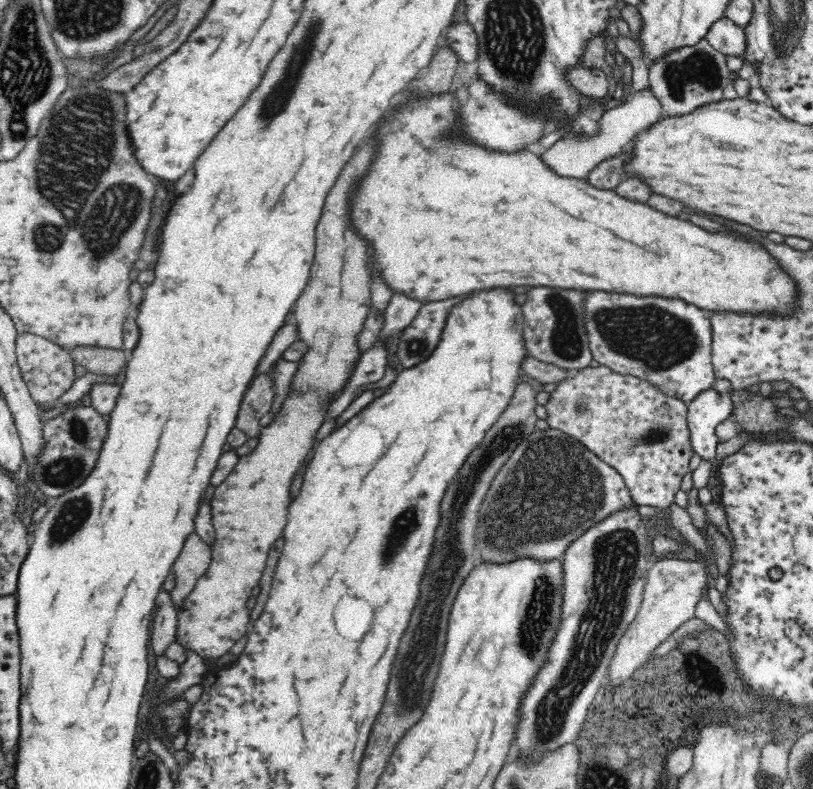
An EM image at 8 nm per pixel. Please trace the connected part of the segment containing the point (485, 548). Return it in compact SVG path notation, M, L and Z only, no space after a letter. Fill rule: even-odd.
M548 428L546 430L537 429L530 432L530 434L518 444L517 448L514 449L514 452L510 455L510 458L506 460L502 468L498 471L498 474L494 477L479 510L476 548L480 553L482 564L508 564L510 562L516 562L521 558L532 558L541 564L544 564L544 562L561 560L564 550L568 548L570 542L575 538L578 538L584 530L588 530L588 526L600 522L602 518L606 518L606 516L610 516L612 512L616 512L616 510L628 506L630 502L633 502L633 498L628 492L628 487L624 484L624 479L622 479L620 473L618 473L616 469L598 458L598 455L588 453L588 450L586 450L579 441L576 441L568 434L554 428Z

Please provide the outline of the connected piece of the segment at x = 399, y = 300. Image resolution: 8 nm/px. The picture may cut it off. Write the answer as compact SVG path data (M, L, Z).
M400 292L393 294L385 309L384 328L381 336L397 336L404 331L420 314L424 302Z

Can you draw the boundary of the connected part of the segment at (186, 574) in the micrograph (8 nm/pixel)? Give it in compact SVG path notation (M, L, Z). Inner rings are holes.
M195 531L190 532L173 566L175 587L169 593L175 606L179 607L192 592L198 578L208 571L210 562L211 545L206 544Z

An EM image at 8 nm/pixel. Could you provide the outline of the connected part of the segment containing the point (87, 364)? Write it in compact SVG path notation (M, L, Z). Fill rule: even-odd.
M74 346L68 349L76 365L94 374L114 376L125 368L129 360L129 353L124 348L113 350L102 346Z

